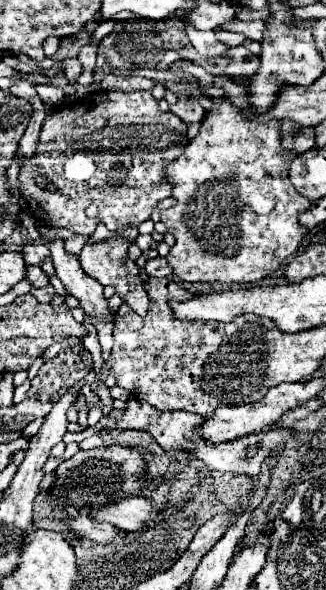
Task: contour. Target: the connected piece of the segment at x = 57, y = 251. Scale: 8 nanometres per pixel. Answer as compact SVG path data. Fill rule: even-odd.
M54 239L48 245L52 251L52 261L54 261L58 279L82 303L82 309L86 311L86 315L106 319L110 315L110 309L108 309L106 297L102 295L102 285L82 271L78 257L64 249L64 239Z

